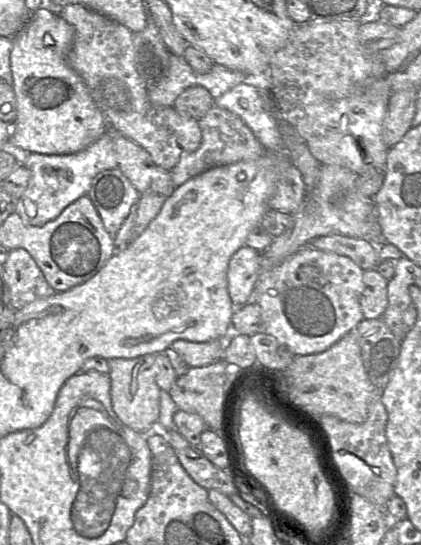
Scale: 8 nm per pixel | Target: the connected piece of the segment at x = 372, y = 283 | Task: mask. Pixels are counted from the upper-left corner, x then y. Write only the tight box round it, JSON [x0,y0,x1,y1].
[361,269,388,319]

